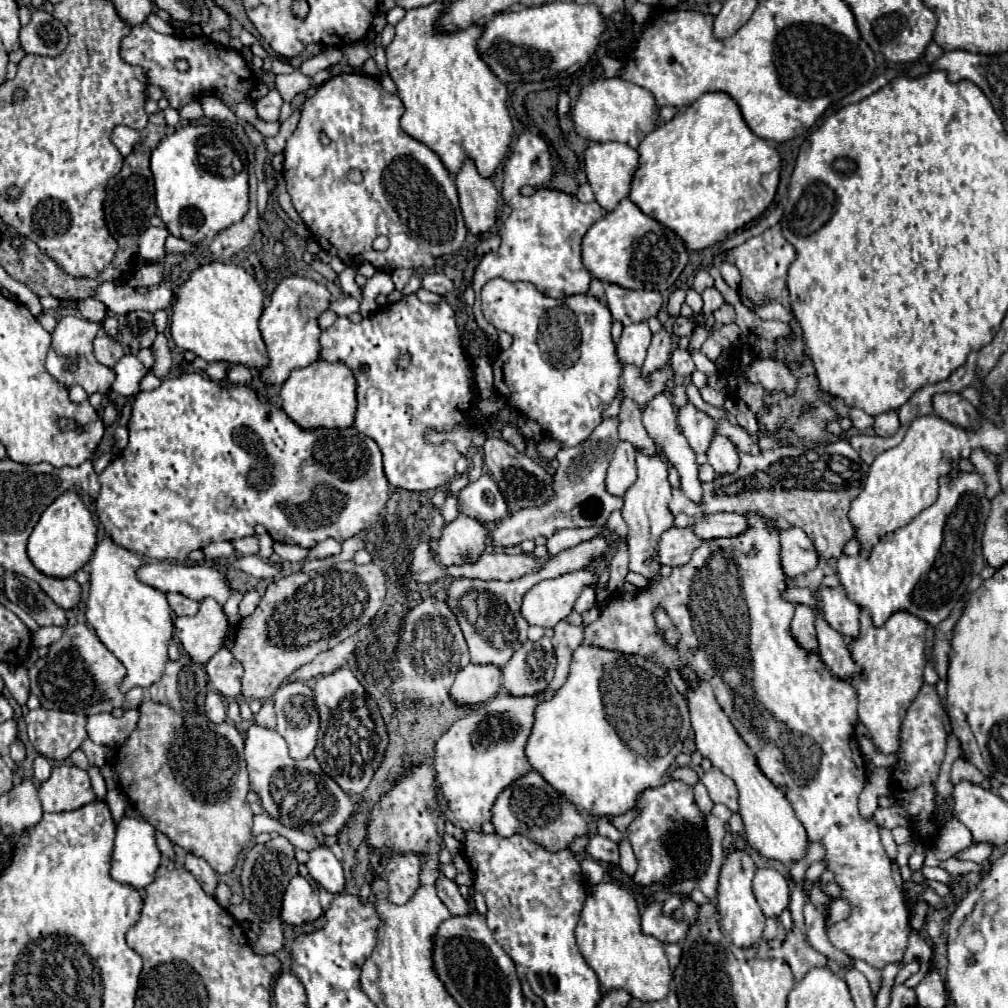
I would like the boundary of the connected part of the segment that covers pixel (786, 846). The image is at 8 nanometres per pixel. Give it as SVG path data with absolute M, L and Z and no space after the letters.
M690 666L680 668L680 676L688 686L688 708L690 708L690 720L692 730L696 734L696 748L702 756L706 756L712 766L722 770L726 776L730 776L738 788L740 794L740 816L746 830L746 840L764 856L780 862L798 862L806 856L808 850L808 838L806 830L796 818L792 806L784 798L784 794L760 772L754 754L750 752L748 744L740 738L740 734L734 730L732 722L724 714L724 710L718 706L714 692L708 682L698 680L694 670Z

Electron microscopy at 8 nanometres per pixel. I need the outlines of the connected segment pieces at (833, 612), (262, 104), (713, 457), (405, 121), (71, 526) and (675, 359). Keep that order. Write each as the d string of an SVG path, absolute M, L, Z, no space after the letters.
M822 588L820 596L822 596L822 612L826 622L842 636L856 638L860 630L858 624L860 608L846 598L842 588Z
M270 90L266 96L256 100L256 112L262 120L278 120L280 106L282 106L282 96L278 94L278 90Z
M716 434L710 448L708 448L708 464L720 476L736 472L740 466L740 458L738 458L738 450L736 450L734 442L726 436Z
M442 2L408 10L406 16L396 24L396 36L386 48L388 74L396 82L398 96L404 104L400 126L406 134L410 134L418 142L426 144L434 154L438 154L438 158L452 176L460 172L466 160L472 160L480 176L492 178L496 168L506 158L514 134L508 112L508 90L500 80L496 80L496 76L492 76L490 68L480 60L476 52L476 40L480 38L482 28L474 24L454 34L440 34L436 30L436 20L442 12L444 12Z
M64 492L40 516L34 532L28 538L28 558L34 568L52 578L74 576L92 558L96 548L96 524L90 510L76 492Z
M676 348L672 352L672 358L670 358L670 368L674 370L674 374L678 376L690 376L694 372L694 362L688 354L688 350L680 350Z

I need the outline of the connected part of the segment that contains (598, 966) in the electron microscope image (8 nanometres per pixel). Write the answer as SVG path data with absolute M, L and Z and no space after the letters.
M612 882L596 884L588 892L582 918L576 926L576 942L588 966L598 974L602 992L626 990L640 1002L654 1002L668 996L672 970L664 956L664 944L642 934L640 908L634 896Z

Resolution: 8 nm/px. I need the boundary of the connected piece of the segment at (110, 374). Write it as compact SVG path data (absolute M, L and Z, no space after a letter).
M62 316L52 332L52 350L48 350L46 358L46 370L68 388L74 384L80 384L88 394L100 392L106 394L110 390L110 384L116 380L116 372L104 364L100 364L92 354L92 340L98 332L100 324L88 322L78 316Z

